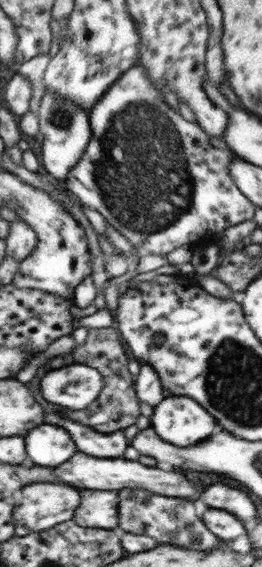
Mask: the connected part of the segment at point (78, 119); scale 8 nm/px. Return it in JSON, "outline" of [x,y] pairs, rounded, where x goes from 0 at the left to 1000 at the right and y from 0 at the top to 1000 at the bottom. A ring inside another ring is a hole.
{"outline":[[[179,157],[160,171],[145,206],[156,208],[156,229],[172,238],[160,259],[168,291],[218,316],[260,316],[271,300],[282,300],[313,284],[328,263],[359,243],[359,228],[344,199],[317,189],[286,185],[263,173],[221,166],[210,159]]]}

